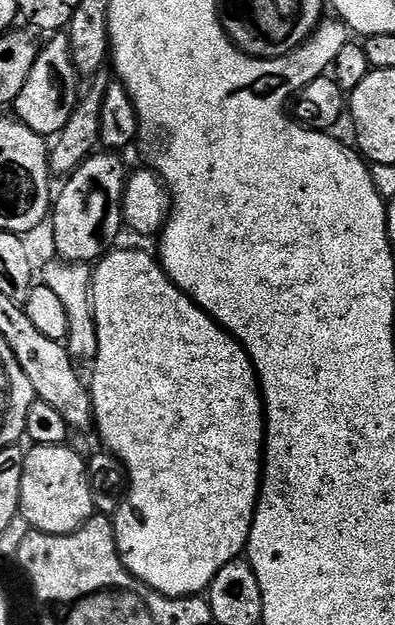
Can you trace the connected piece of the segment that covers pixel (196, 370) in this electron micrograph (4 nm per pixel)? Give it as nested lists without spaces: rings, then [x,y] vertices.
[[[120,248],[117,252],[109,251],[92,268],[92,319],[96,322],[96,333],[98,334],[98,350],[96,351],[96,358],[91,365],[92,368],[92,382],[90,380],[90,391],[92,397],[92,418],[94,421],[94,428],[100,431],[100,436],[104,439],[104,444],[109,453],[115,456],[124,466],[124,471],[128,478],[128,486],[126,495],[120,502],[119,510],[114,514],[114,523],[116,525],[116,545],[120,551],[122,562],[126,566],[126,570],[134,578],[138,578],[146,586],[150,586],[156,592],[161,592],[162,595],[169,598],[183,598],[186,596],[198,596],[207,593],[208,589],[212,587],[214,578],[218,574],[218,570],[222,570],[222,566],[226,566],[231,560],[237,559],[247,549],[248,535],[252,529],[252,519],[256,513],[256,499],[260,496],[260,477],[262,475],[262,461],[264,459],[264,398],[260,395],[260,380],[256,377],[256,371],[252,365],[252,359],[246,354],[243,346],[234,339],[233,336],[218,321],[210,318],[199,306],[194,303],[186,294],[180,289],[177,284],[172,283],[172,279],[165,274],[164,268],[160,265],[159,259],[155,255],[152,256],[148,252],[139,252],[136,248]]]

